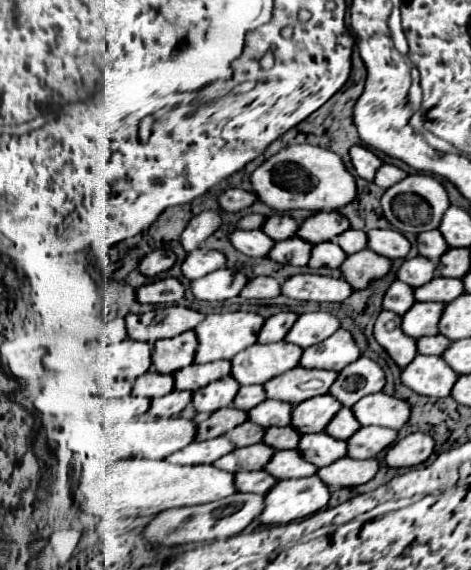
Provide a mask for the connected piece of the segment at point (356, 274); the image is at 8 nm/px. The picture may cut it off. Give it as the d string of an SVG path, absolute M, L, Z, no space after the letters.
M359 250L351 256L345 258L345 262L341 264L341 274L343 278L355 288L361 290L365 288L371 280L383 278L391 268L391 260L371 252L371 250Z

